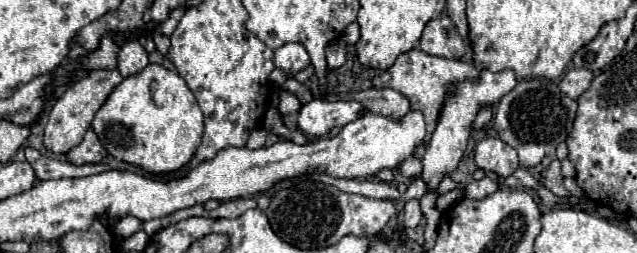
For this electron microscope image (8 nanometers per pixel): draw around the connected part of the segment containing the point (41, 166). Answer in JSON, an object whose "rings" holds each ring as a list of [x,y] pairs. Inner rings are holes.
{"rings":[[[26,148],[26,160],[32,164],[36,170],[36,176],[40,180],[58,180],[58,178],[80,178],[80,176],[90,176],[98,174],[104,170],[110,170],[106,164],[86,164],[86,166],[74,166],[70,162],[60,162],[54,158],[42,156],[34,148]]]}

